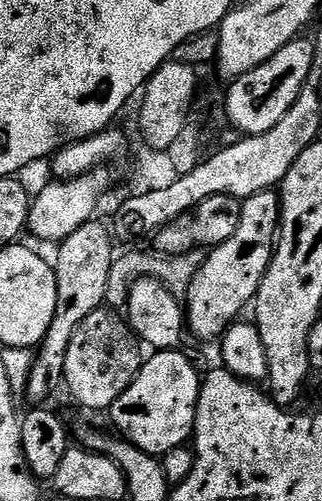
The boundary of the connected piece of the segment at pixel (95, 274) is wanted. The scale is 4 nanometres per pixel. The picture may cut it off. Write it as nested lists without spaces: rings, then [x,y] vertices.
[[[93,218],[84,223],[76,232],[59,243],[58,264],[55,267],[58,292],[57,310],[48,334],[36,350],[32,370],[24,389],[31,405],[45,405],[48,402],[46,400],[58,388],[63,387],[64,363],[68,346],[76,330],[88,314],[94,313],[97,308],[106,304],[108,274],[112,271],[116,251],[114,252],[114,236],[110,233],[109,226],[100,219]]]

